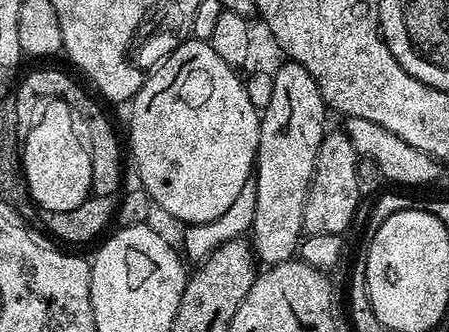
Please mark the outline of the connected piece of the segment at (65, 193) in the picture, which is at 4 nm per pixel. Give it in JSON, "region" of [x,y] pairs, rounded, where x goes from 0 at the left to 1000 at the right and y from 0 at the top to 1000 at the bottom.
{"region":[[[118,301],[114,319],[51,413],[47,488],[65,554],[67,596],[94,642],[167,633],[203,587],[203,476],[171,410],[167,352],[143,301]]]}

